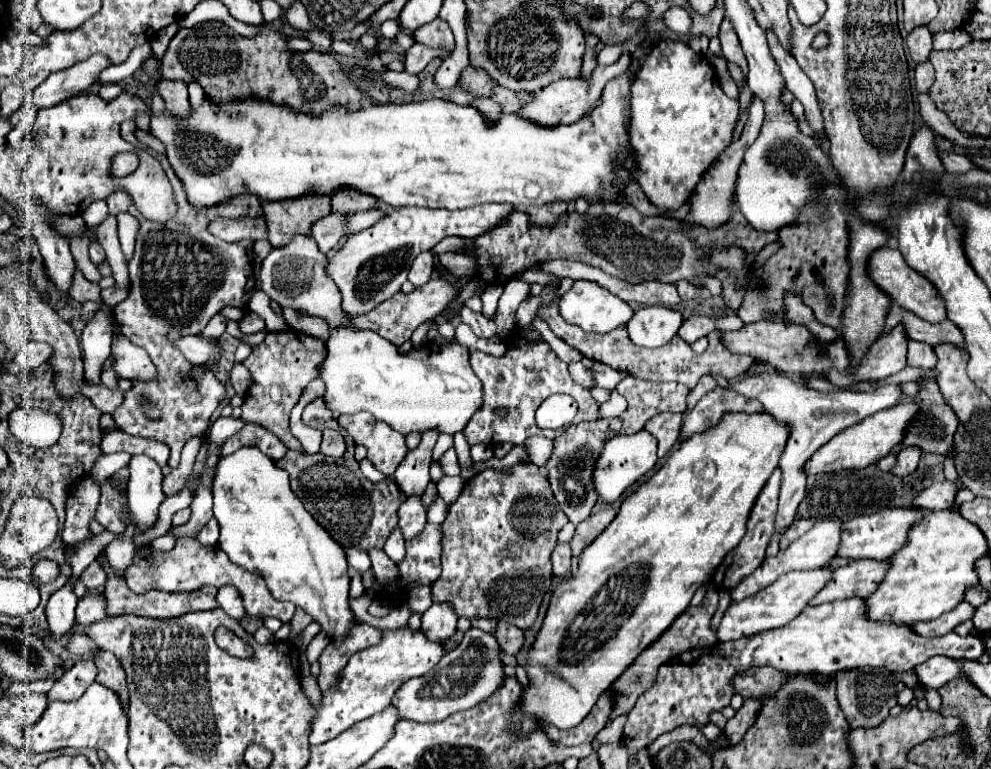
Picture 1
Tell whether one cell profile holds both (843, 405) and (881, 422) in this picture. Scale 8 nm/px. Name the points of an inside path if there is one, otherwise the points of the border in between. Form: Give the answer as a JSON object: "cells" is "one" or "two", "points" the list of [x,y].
{"cells":"two","points":[[829,442],[832,437],[839,435],[840,431],[852,425],[857,425],[870,415],[875,415],[878,411],[895,407],[901,404],[901,402]]}

